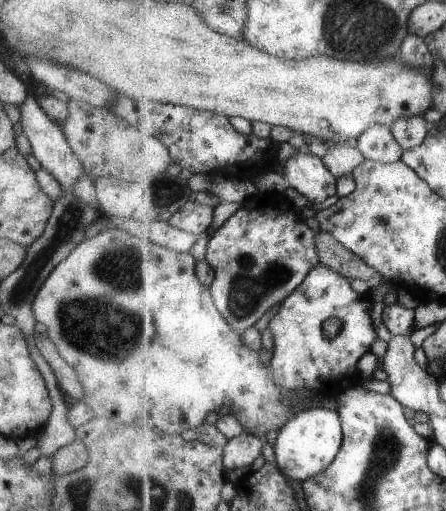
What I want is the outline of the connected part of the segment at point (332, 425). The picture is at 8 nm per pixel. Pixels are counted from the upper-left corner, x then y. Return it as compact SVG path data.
M314 407L298 413L280 432L274 450L276 462L290 480L302 484L324 472L337 459L345 443L345 428L339 411Z

